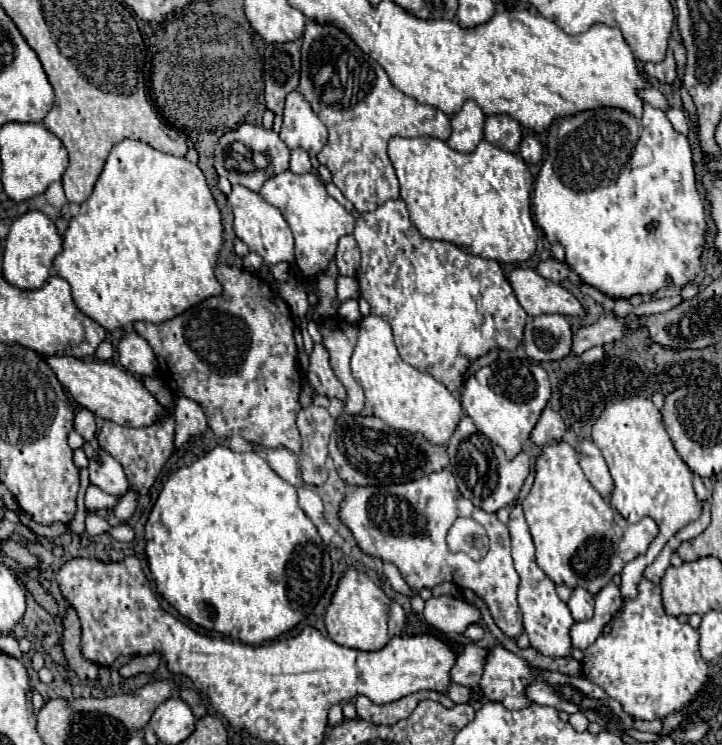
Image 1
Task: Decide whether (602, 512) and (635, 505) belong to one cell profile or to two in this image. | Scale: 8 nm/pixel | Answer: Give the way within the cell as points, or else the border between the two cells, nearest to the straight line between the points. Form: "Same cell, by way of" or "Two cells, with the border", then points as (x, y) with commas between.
Two cells, with the border (608, 499), (611, 506), (616, 508), (620, 515), (630, 523), (638, 523), (638, 521), (646, 517), (654, 519), (658, 524), (659, 533), (653, 541)

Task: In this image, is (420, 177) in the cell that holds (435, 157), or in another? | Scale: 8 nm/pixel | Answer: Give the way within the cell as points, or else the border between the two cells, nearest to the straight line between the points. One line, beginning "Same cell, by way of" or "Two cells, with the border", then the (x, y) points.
Same cell, by way of (426, 166)

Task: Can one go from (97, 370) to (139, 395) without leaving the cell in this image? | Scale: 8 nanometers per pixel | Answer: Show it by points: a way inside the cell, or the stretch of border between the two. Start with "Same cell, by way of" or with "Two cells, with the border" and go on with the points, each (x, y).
Same cell, by way of (118, 377)

